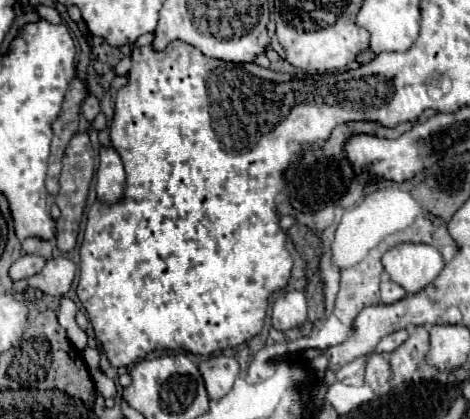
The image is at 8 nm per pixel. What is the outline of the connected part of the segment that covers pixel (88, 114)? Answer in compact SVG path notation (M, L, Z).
M87 96L83 102L83 116L85 120L93 120L99 114L99 100L95 96Z

